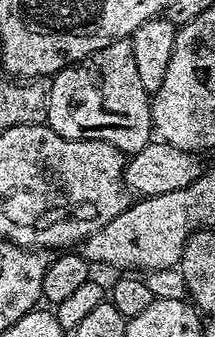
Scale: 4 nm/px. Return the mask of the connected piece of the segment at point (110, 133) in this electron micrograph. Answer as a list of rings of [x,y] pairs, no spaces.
[[[130,41],[109,44],[54,75],[50,79],[47,91],[46,125],[50,126],[53,132],[66,138],[101,140],[105,144],[113,144],[113,148],[123,151],[127,156],[145,148],[153,138],[151,98],[149,91],[141,88],[141,79],[137,73],[137,64],[133,61]]]

